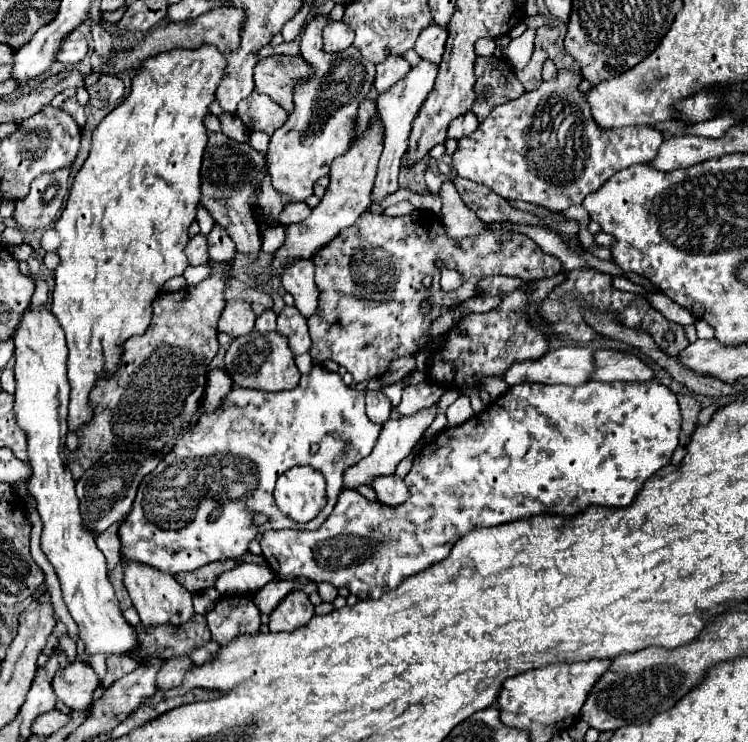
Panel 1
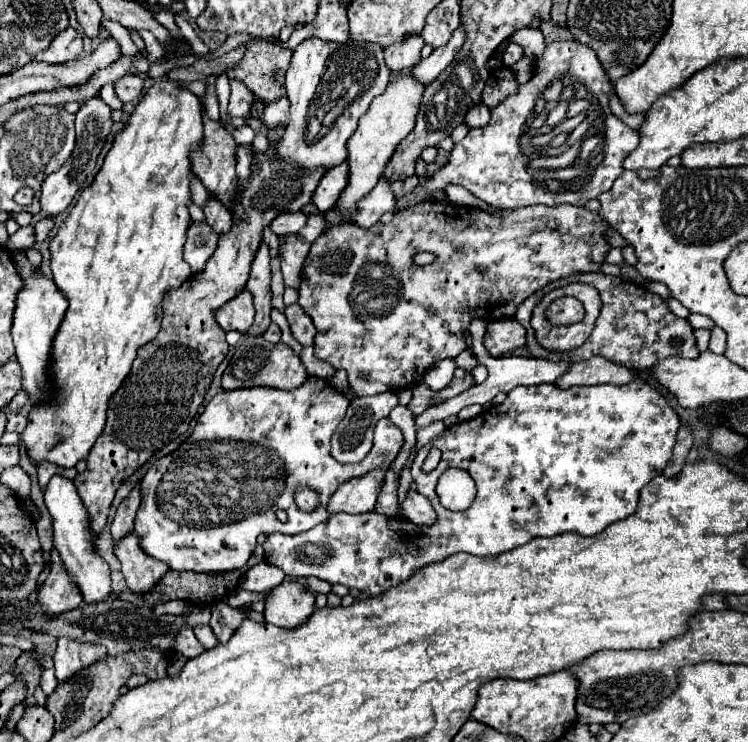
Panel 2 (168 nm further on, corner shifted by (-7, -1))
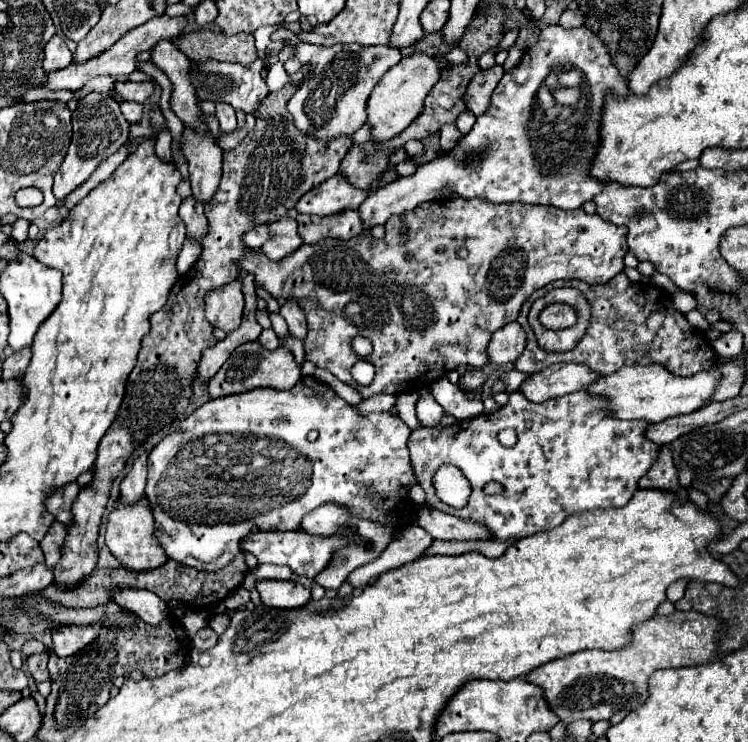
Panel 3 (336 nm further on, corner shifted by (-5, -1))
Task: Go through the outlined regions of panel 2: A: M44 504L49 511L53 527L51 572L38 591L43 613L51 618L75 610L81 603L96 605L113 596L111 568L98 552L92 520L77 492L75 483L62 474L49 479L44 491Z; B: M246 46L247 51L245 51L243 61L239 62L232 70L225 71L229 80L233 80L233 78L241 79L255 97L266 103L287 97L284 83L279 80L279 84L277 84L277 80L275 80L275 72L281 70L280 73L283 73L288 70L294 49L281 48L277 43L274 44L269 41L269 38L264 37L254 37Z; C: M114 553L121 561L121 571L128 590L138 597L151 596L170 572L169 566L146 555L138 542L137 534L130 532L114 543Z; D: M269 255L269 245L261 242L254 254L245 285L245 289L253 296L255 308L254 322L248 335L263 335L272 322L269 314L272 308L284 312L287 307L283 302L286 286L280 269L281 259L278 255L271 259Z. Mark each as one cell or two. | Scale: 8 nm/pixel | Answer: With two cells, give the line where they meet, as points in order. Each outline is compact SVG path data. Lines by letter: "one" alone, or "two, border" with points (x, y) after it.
A: two, border (54, 548), (60, 557), (65, 573), (78, 589), (82, 602)
B: one
C: one
D: two, border (271, 259), (269, 266), (271, 272), (270, 304), (272, 307)

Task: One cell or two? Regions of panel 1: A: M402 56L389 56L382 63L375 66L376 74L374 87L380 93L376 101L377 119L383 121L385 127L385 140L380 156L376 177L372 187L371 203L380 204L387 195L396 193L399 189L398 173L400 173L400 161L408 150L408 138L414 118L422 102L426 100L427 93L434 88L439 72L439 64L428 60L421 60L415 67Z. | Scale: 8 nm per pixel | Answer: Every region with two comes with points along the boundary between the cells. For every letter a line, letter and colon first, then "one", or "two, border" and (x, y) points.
A: two, border (410, 67), (401, 79), (380, 94)

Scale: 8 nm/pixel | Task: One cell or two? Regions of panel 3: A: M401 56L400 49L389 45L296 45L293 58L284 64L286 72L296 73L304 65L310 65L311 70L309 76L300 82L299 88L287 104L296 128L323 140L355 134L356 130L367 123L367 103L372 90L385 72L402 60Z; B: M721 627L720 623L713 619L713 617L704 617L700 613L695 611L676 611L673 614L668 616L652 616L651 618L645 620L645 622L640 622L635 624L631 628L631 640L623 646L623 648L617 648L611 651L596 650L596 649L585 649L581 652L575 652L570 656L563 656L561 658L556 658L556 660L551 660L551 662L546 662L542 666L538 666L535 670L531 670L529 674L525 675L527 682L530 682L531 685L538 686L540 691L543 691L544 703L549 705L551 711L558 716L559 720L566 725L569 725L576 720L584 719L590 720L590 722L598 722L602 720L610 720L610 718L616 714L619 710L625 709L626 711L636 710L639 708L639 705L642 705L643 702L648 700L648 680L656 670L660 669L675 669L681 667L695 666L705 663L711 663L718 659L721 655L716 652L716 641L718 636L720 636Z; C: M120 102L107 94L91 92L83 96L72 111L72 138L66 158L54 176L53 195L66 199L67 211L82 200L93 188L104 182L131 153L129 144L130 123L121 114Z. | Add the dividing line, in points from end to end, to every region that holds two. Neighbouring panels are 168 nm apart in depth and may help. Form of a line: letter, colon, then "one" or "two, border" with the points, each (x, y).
A: one
B: one
C: two, border (122, 146), (109, 155), (65, 198)

